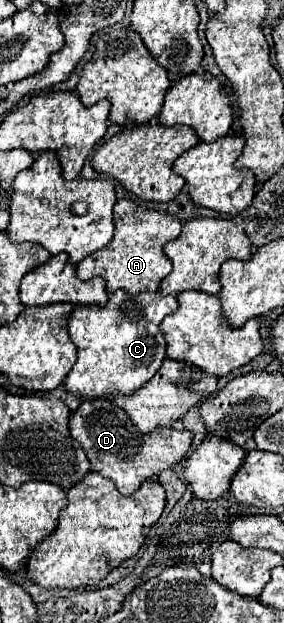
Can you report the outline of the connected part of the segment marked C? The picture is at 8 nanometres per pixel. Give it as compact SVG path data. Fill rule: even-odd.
M123 290L109 294L109 300L105 306L77 304L69 318L69 336L77 346L77 362L65 380L65 388L85 398L101 398L101 396L107 396L109 392L131 394L137 388L141 388L149 378L153 378L153 374L161 368L165 360L165 336L159 330L159 324L167 314L175 312L177 308L179 308L179 302L177 302L177 296L173 294L139 292L135 296L129 296Z

